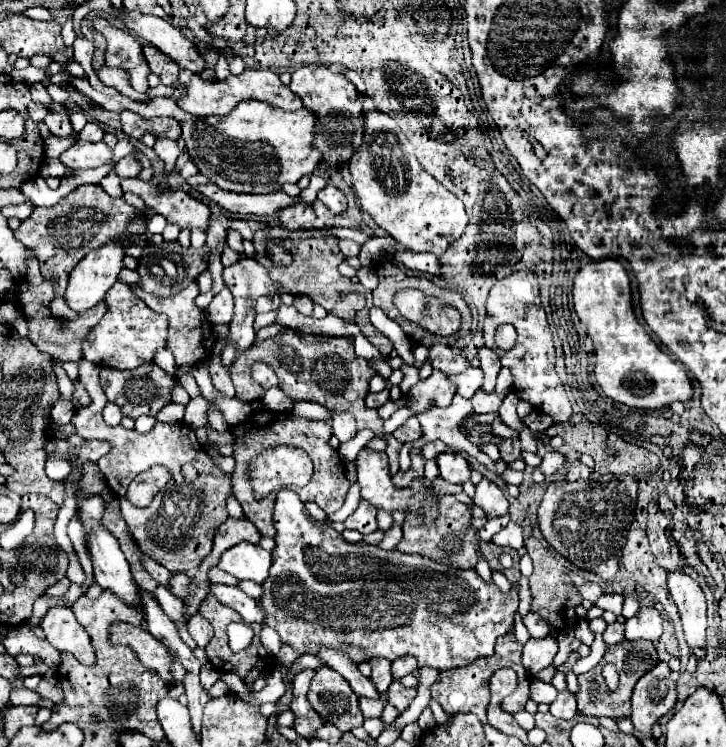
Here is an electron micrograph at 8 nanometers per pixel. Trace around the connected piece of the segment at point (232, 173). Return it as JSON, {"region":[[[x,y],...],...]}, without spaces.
{"region":[[[72,79],[72,85],[84,95],[88,95],[94,105],[104,107],[106,111],[114,111],[114,113],[134,111],[144,117],[154,117],[164,113],[174,117],[182,127],[186,151],[190,159],[196,163],[200,175],[208,177],[214,185],[226,191],[236,191],[236,193],[280,191],[280,185],[298,183],[300,177],[310,175],[322,161],[320,149],[312,147],[314,127],[318,119],[312,111],[304,107],[298,111],[284,111],[268,103],[244,101],[244,103],[238,103],[228,115],[212,115],[212,117],[198,119],[182,111],[174,99],[158,97],[138,107],[140,103],[134,101],[132,97],[126,97],[120,93],[114,93],[114,95],[100,93],[86,79]]]}

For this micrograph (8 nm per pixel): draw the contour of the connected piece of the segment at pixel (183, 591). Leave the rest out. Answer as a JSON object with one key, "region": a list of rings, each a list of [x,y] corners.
{"region":[[[172,573],[172,595],[176,595],[178,599],[186,599],[188,597],[188,587],[192,583],[190,577],[186,577],[186,573]]]}

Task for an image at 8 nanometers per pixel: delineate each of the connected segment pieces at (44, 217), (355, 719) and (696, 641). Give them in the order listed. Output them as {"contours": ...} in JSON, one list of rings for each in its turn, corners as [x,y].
{"contours":[[[[82,185],[52,207],[36,207],[34,213],[16,229],[16,239],[34,249],[36,257],[40,259],[42,275],[50,275],[50,271],[62,267],[64,261],[80,261],[84,251],[88,253],[104,245],[110,237],[120,235],[126,229],[132,213],[136,213],[136,209],[128,207],[123,198],[110,197],[100,185]]],[[[330,667],[316,671],[310,683],[308,703],[326,723],[336,725],[340,731],[350,731],[364,723],[358,695],[348,681]]],[[[670,573],[668,575],[668,589],[678,605],[684,637],[688,647],[694,655],[706,655],[706,599],[700,585],[684,575],[684,573]]]]}

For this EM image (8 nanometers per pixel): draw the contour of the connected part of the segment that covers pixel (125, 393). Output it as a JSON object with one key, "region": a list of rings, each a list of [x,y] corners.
{"region":[[[146,363],[132,371],[102,367],[100,369],[100,385],[102,385],[108,401],[116,403],[122,409],[122,415],[136,419],[140,415],[154,417],[166,403],[170,403],[170,391],[174,385],[174,377],[164,373],[156,363]]]}

